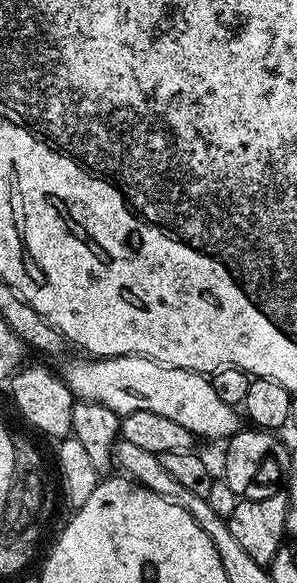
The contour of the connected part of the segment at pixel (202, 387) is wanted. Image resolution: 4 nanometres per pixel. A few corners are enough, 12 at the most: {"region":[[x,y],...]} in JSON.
{"region":[[84,355],[62,370],[73,398],[154,411],[197,438],[241,414],[211,380],[149,357]]}

